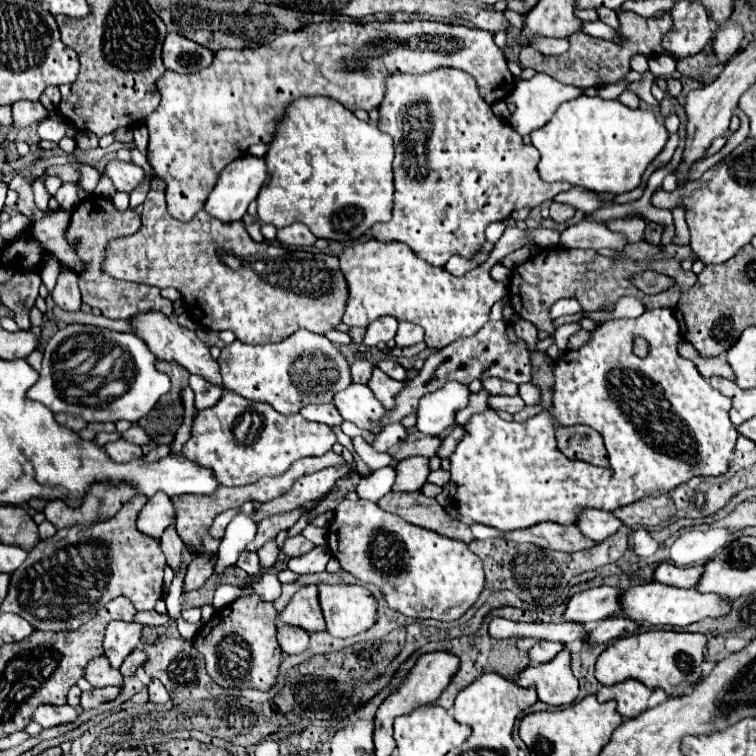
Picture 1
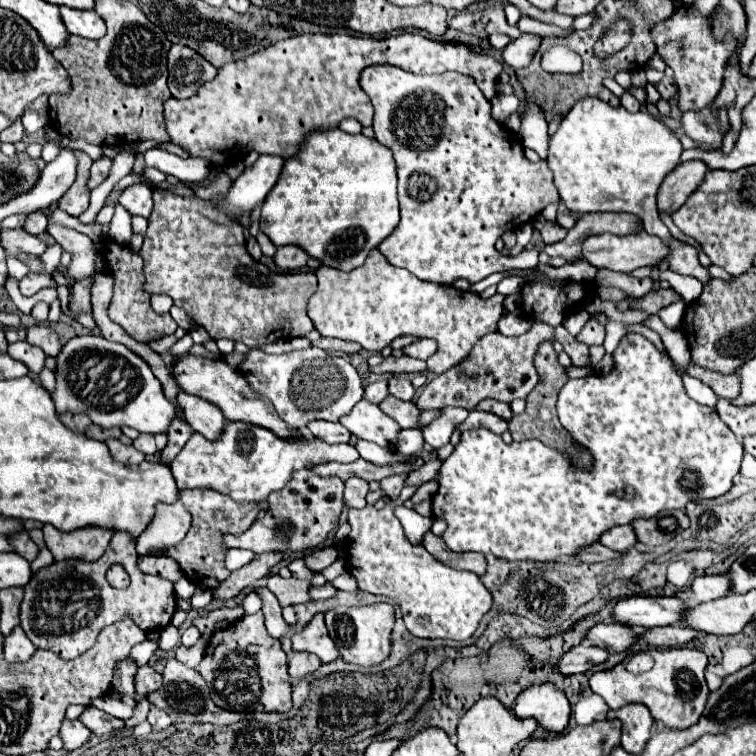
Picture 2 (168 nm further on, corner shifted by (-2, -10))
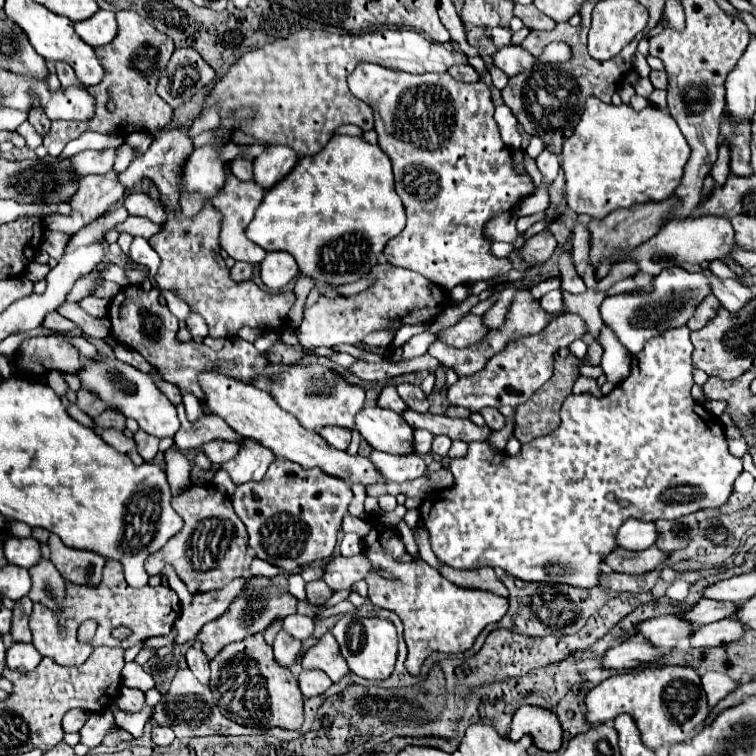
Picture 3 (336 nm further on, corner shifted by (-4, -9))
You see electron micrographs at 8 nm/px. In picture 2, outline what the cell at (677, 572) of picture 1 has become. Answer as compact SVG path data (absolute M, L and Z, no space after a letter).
M698 576L694 578L690 590L682 590L678 592L678 598L684 600L686 604L702 604L702 602L710 602L722 596L730 594L730 578L724 576Z

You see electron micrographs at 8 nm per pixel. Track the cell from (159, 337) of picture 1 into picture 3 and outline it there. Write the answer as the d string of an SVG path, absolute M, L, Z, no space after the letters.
M216 369L198 373L198 383L204 393L204 407L210 413L222 417L238 435L258 439L258 443L262 443L264 447L270 447L270 451L274 451L276 457L294 461L306 469L320 467L322 471L326 471L330 475L338 475L340 479L346 479L352 483L370 485L370 483L384 481L380 471L376 471L376 467L370 463L368 457L348 455L346 451L330 447L316 431L304 429L294 419L294 415L280 409L270 393L266 393L250 383L244 383L240 379L232 379Z

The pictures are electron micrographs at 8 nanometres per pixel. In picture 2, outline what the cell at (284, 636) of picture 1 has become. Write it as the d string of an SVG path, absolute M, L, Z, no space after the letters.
M292 652L288 656L288 670L290 670L292 680L300 680L308 674L314 674L318 666L320 666L318 656L312 656L308 652Z

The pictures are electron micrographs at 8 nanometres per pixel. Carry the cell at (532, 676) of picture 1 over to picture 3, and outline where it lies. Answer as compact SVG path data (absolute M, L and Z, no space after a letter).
M522 705L512 719L510 739L532 735L536 745L546 751L558 751L562 745L562 725L552 709L538 705Z

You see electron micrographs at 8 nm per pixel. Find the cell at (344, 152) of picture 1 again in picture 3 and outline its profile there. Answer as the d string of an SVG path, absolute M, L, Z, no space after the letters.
M334 135L318 155L300 157L296 167L266 193L256 217L246 229L246 237L266 251L288 251L294 255L300 273L310 275L320 283L344 285L358 281L366 271L370 271L370 267L378 263L384 245L392 237L400 235L404 225L406 213L398 193L394 191L394 175L388 155L362 137Z

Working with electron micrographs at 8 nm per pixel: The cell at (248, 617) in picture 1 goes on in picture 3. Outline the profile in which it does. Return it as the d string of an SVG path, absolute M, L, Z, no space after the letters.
M264 633L246 635L242 641L228 643L210 661L210 669L210 689L218 695L218 707L228 719L250 727L254 727L254 721L262 727L284 729L298 729L302 725L304 695L292 671L274 659L272 647L264 641Z

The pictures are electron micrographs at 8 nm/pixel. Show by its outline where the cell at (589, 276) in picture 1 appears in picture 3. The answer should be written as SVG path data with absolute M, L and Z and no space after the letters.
M578 377L578 381L574 383L574 393L592 393L596 397L600 397L600 387L596 383L596 379L590 379L590 377Z

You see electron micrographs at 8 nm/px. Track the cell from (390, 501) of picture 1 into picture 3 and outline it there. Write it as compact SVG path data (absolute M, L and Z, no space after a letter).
M440 563L440 573L448 579L454 581L460 587L478 587L478 589L488 589L492 593L498 593L502 597L508 595L506 587L498 581L494 575L492 567L480 567L480 569L454 569L446 563Z

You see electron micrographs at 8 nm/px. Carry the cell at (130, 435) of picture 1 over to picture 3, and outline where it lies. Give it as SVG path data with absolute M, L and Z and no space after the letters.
M138 429L138 431L134 433L134 441L136 441L138 453L142 455L144 461L152 461L152 459L156 457L156 453L158 453L158 439L156 439L156 437L152 437L152 435L148 435L146 431Z

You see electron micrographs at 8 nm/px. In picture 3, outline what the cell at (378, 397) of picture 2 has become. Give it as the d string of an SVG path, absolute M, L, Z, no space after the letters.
M386 385L378 397L378 407L384 407L384 409L392 409L396 413L402 413L406 409L406 403L398 397L394 385Z

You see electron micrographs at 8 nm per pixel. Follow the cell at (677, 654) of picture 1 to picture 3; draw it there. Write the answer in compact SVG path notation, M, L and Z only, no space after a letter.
M644 665L632 673L612 675L588 691L586 709L586 719L594 725L608 723L620 713L630 713L642 733L642 741L652 749L690 739L708 717L700 675L690 665Z

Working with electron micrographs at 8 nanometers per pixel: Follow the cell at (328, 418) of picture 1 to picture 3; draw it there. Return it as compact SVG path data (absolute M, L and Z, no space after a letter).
M332 425L332 427L322 427L322 429L320 429L320 435L322 435L332 447L346 451L348 445L350 445L350 435L352 435L352 431Z

